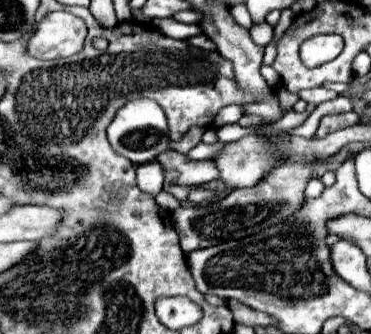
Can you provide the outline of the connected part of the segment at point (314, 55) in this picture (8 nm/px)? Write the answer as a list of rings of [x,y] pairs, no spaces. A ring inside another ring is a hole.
[[[316,35],[310,37],[302,43],[300,47],[300,57],[304,61],[306,67],[316,67],[322,63],[328,63],[332,59],[336,59],[342,51],[340,43],[344,43],[340,39],[340,35]]]

